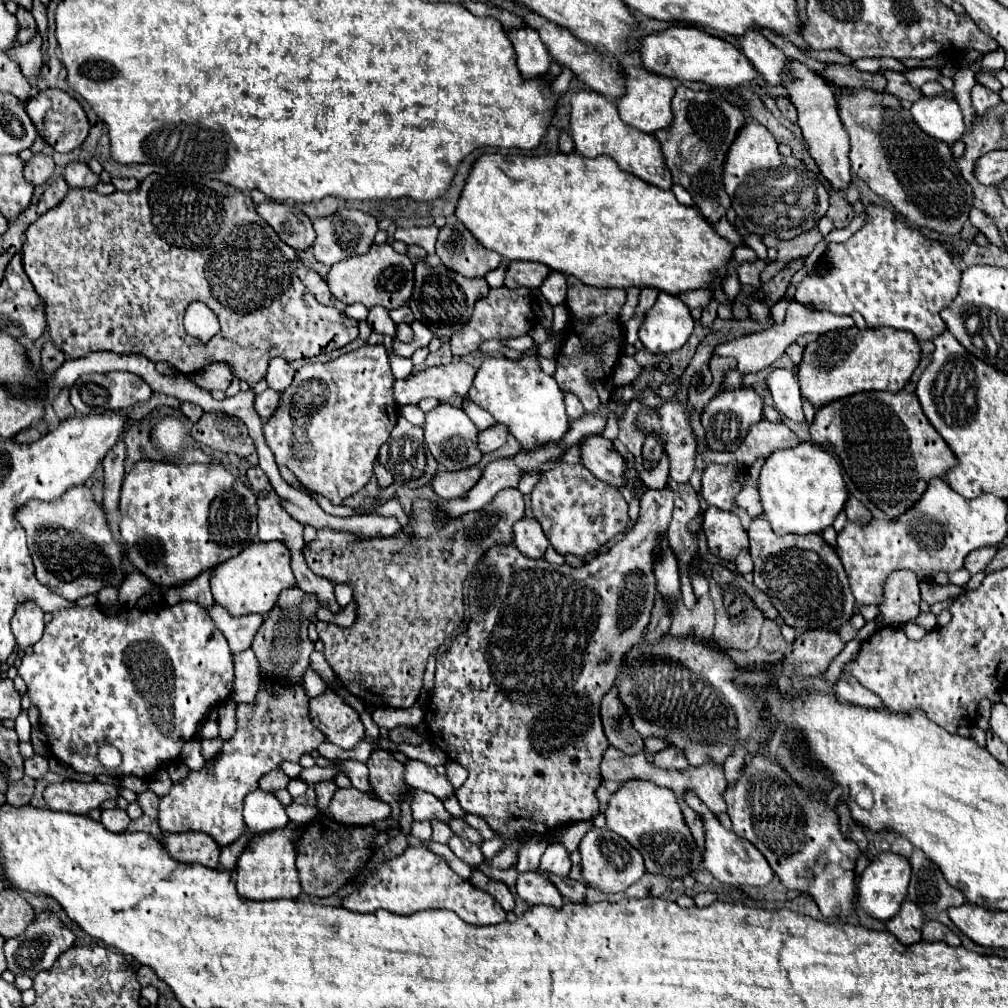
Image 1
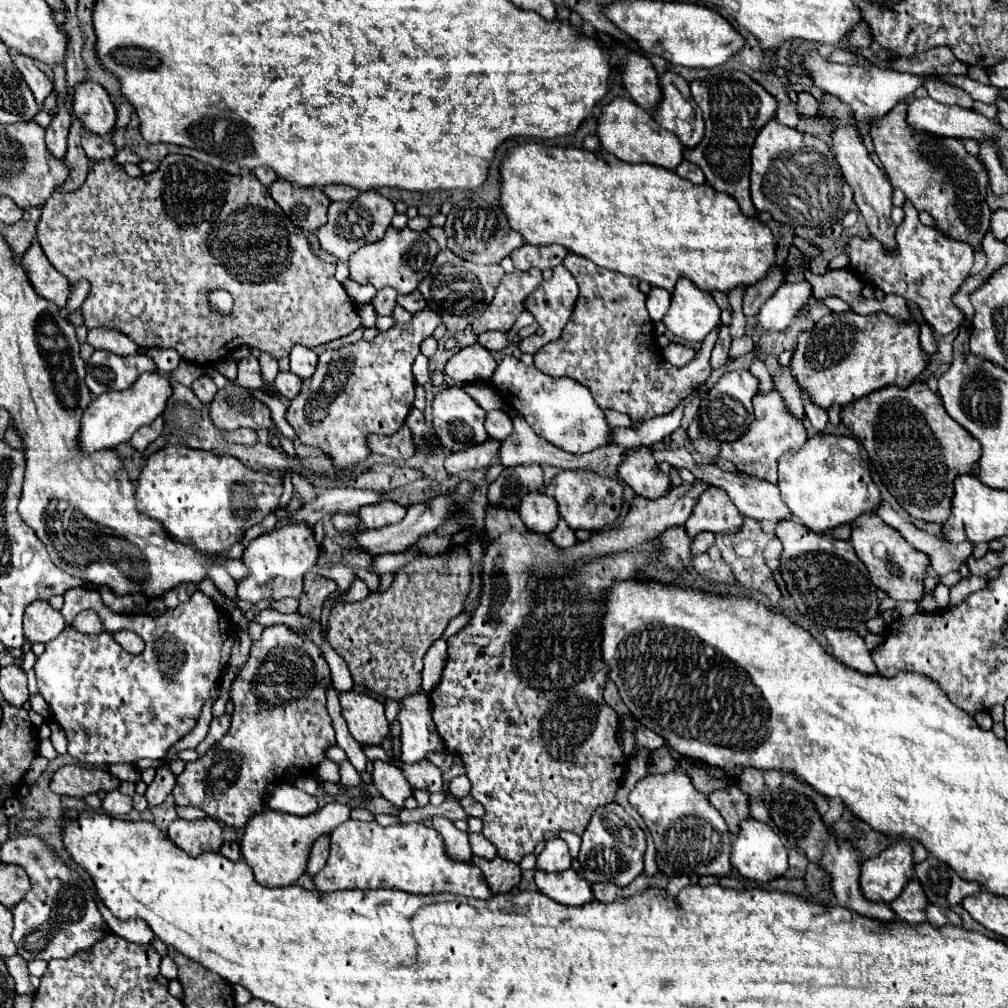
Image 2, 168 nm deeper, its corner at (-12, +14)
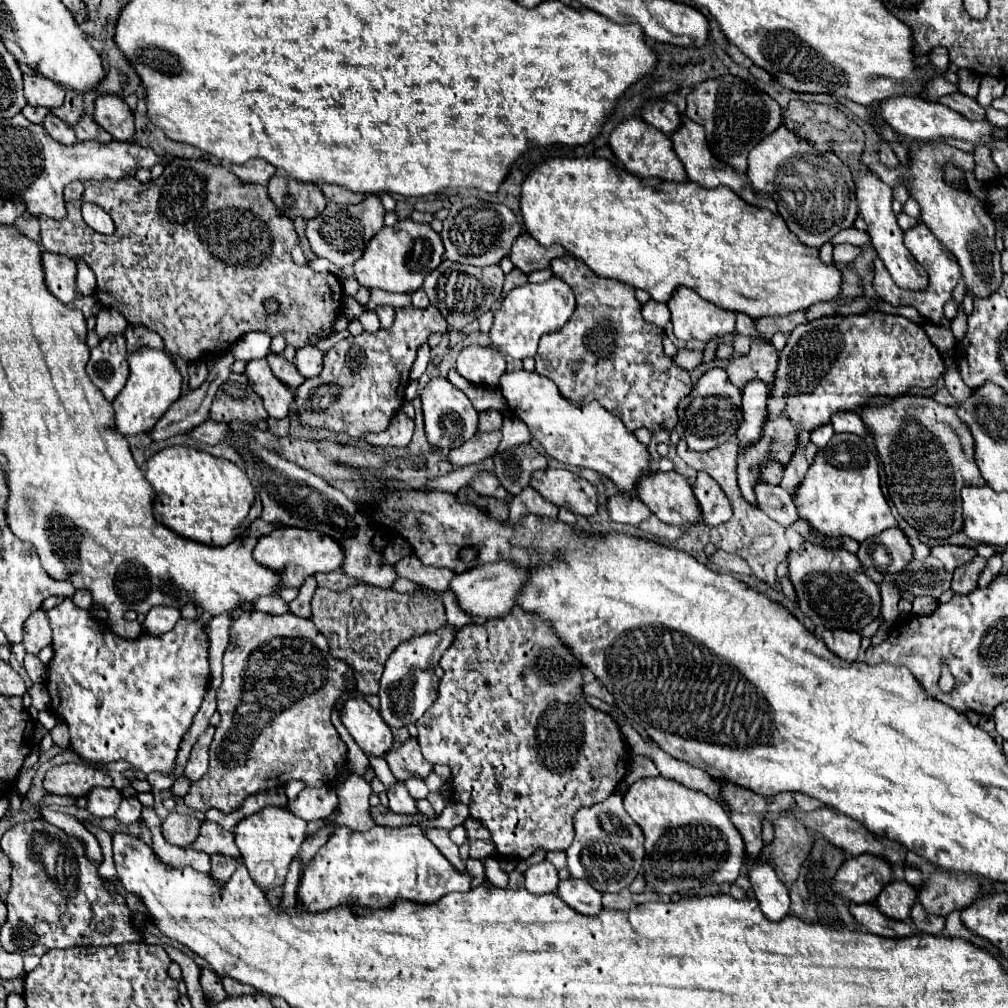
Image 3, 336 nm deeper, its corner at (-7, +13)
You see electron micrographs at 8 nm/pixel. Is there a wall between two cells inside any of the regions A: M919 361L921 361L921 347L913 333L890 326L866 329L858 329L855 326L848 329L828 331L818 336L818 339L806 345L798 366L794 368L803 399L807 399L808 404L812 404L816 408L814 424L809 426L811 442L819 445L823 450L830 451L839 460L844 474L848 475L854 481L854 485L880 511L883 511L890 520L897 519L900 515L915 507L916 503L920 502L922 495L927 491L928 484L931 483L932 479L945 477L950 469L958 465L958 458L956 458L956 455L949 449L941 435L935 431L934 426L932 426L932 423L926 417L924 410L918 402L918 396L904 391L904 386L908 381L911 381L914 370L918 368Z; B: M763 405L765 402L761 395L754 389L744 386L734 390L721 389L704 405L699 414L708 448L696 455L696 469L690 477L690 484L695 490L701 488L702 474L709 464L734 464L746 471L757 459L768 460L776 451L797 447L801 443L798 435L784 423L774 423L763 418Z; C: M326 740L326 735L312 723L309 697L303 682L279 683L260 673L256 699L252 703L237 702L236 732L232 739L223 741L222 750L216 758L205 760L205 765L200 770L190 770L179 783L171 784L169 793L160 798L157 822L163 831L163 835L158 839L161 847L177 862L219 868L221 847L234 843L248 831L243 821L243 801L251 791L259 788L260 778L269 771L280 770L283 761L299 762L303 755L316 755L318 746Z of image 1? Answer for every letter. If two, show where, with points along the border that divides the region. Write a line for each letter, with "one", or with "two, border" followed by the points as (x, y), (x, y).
A: two, border (903, 390), (900, 389), (896, 392), (860, 391), (847, 397), (833, 400), (816, 410)
B: two, border (762, 418), (758, 419), (748, 428), (744, 438), (733, 451), (707, 449)
C: two, border (163, 834), (175, 831), (205, 832), (220, 848)

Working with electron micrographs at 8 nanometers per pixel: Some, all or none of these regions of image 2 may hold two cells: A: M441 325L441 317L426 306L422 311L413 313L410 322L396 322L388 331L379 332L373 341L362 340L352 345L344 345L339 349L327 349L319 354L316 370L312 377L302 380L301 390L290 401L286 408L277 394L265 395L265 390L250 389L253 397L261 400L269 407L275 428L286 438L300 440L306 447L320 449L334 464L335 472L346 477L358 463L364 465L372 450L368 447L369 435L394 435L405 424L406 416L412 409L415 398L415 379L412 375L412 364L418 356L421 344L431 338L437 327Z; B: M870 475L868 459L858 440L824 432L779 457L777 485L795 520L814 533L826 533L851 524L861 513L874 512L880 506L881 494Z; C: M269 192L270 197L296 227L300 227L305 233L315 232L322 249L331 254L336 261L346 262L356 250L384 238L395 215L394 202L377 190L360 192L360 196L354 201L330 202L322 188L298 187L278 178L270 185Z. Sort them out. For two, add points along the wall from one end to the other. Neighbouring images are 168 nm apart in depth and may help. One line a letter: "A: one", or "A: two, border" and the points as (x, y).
A: two, border (288, 408), (285, 411), (284, 418), (297, 437)
B: one
C: two, border (331, 202), (326, 212), (326, 221), (315, 232)

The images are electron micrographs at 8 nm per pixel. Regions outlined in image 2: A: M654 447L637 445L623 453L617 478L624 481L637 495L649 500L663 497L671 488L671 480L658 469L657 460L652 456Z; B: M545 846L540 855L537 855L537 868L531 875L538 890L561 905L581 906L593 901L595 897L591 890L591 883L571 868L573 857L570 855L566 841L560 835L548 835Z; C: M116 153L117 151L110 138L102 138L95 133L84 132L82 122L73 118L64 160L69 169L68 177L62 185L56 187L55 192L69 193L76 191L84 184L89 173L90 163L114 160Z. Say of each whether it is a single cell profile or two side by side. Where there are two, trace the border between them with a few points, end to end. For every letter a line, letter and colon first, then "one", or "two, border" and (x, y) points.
A: one
B: two, border (537, 868), (552, 872), (571, 868)
C: two, border (84, 132), (80, 137), (80, 143), (85, 156), (90, 162)

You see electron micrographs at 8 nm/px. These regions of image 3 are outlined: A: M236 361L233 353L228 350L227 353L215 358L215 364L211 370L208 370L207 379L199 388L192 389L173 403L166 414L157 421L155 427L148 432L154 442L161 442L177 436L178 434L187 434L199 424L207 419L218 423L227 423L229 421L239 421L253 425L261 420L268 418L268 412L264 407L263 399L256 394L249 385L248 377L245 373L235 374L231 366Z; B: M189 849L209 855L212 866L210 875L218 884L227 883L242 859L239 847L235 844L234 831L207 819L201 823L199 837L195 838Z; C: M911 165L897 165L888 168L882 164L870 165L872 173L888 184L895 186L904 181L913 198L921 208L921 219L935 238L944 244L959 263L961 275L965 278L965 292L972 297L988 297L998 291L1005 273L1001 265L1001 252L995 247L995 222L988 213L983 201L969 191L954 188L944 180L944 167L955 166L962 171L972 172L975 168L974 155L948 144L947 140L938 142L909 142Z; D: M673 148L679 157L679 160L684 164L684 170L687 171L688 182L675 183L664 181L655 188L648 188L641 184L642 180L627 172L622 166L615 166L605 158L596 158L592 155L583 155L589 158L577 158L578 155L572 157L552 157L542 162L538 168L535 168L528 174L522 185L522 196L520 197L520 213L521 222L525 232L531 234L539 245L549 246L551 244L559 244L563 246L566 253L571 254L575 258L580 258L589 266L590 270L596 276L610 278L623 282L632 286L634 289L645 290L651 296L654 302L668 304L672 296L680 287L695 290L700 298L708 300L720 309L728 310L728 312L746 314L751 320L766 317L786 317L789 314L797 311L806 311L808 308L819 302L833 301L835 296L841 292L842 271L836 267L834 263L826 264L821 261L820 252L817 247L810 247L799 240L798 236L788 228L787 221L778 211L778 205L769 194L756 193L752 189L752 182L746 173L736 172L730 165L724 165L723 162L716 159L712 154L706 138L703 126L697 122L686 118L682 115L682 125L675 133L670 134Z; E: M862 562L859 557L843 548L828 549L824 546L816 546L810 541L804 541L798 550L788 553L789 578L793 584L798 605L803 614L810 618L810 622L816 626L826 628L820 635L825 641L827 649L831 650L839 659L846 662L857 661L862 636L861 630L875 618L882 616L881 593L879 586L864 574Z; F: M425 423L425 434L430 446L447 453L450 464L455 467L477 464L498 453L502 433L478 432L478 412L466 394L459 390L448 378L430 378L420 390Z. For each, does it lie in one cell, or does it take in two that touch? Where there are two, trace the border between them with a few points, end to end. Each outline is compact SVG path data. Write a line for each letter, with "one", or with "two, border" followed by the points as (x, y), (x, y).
A: two, border (231, 371), (214, 393), (209, 406), (209, 418)
B: two, border (209, 856), (212, 853), (222, 853), (239, 861)
C: one
D: two, border (688, 181), (707, 188), (721, 184), (728, 186), (744, 201), (760, 208), (777, 211)
E: two, border (826, 629), (840, 628), (859, 633)
F: two, border (478, 432), (467, 441), (452, 447), (446, 452)

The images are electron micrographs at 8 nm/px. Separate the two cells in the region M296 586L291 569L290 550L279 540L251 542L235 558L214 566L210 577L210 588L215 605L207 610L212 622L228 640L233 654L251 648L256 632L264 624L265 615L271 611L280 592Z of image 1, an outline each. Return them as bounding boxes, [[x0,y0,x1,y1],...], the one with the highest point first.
[[210,540,296,616],[207,604,265,654]]

